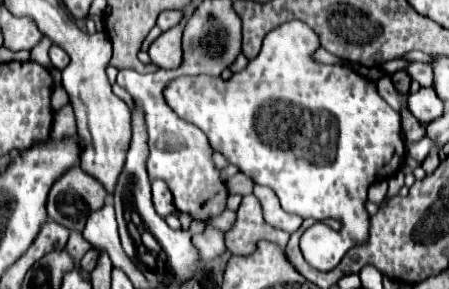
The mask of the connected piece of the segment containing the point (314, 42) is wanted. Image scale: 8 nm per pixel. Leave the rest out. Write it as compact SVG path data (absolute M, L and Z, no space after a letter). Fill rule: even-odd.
M290 20L290 22L286 22L286 24L278 26L278 28L274 28L272 32L268 32L266 38L264 38L264 44L262 44L260 54L258 54L254 60L250 60L248 66L246 66L242 72L234 74L230 80L224 80L224 78L206 78L206 76L180 76L180 78L174 78L174 80L170 80L170 82L166 84L166 88L164 88L164 100L166 100L166 104L168 104L182 120L192 122L194 126L202 126L202 132L208 136L208 140L210 140L210 144L214 146L214 150L216 150L216 152L222 152L222 154L230 160L230 164L238 166L240 172L244 172L244 174L246 174L248 178L252 178L256 184L262 184L262 186L272 188L272 190L278 194L280 204L282 204L282 208L284 208L286 212L298 214L298 216L302 216L302 218L314 218L314 220L334 218L334 220L340 220L340 222L342 222L342 232L328 234L328 244L330 244L330 248L302 248L304 258L308 256L308 260L310 260L310 264L312 264L314 268L318 268L318 270L332 270L332 268L338 264L338 260L344 256L344 252L348 252L352 246L356 246L356 242L366 242L366 234L368 234L368 214L366 214L366 210L364 210L366 192L368 192L370 184L374 184L376 180L390 178L390 176L402 166L402 162L404 162L404 158L406 158L406 146L404 146L402 128L400 128L400 114L398 114L394 108L390 108L390 106L378 96L376 84L370 82L370 80L366 80L364 76L360 76L360 74L348 70L348 68L316 62L316 60L314 60L314 52L318 50L318 46L320 46L318 34L314 34L314 30L310 30L308 24L304 24L302 20ZM286 102L288 102L288 104L316 104L318 110L326 110L326 112L306 110L306 106L302 106L302 110L294 110L294 106L286 106ZM260 110L262 110L262 122L258 122L258 128L256 128L256 118L258 118ZM258 130L262 130L262 134L266 134L266 142L270 142L270 140L272 140L272 142L278 142L278 146L286 146L286 150L284 150L284 148L274 148L274 146L266 144L264 138L262 138L262 134L260 134ZM332 148L334 148L334 158L332 158L332 156L320 156L320 152L324 152L324 150L328 152L328 150L332 150Z

